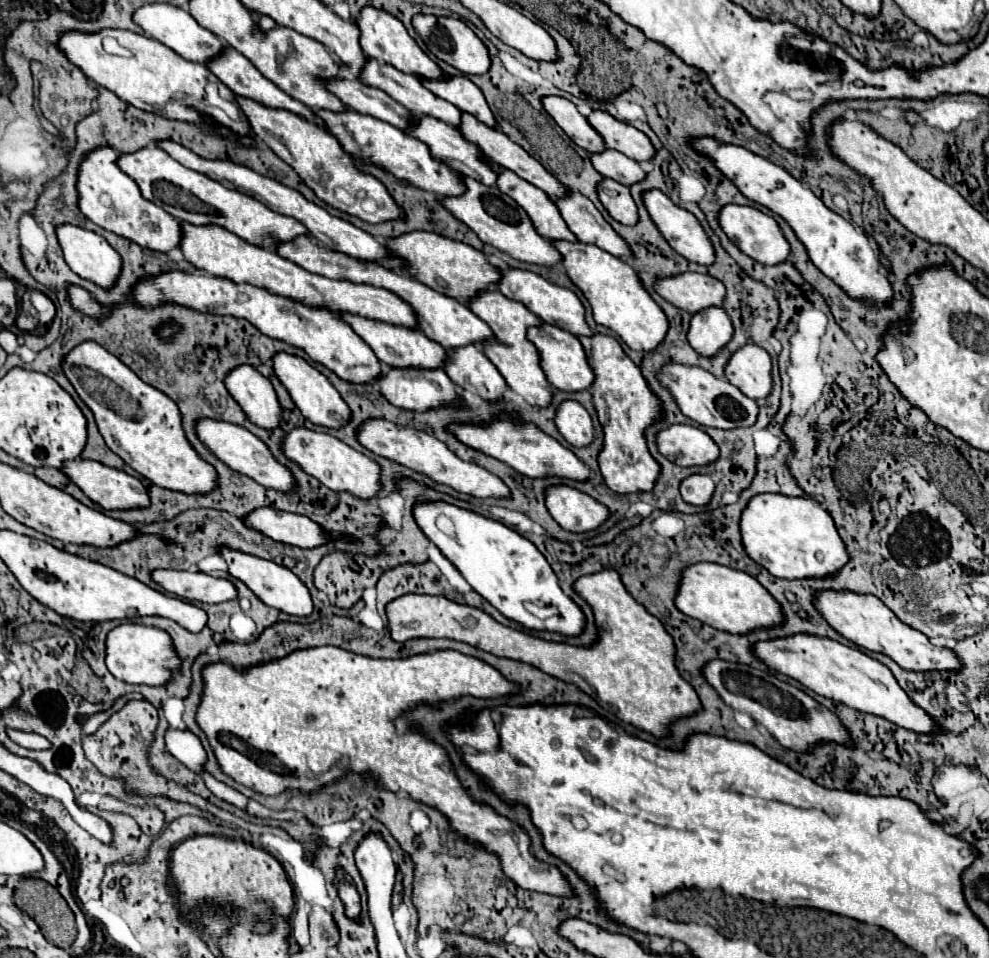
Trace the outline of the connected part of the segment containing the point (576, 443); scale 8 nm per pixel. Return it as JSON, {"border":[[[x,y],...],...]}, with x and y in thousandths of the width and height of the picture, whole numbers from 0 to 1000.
{"border":[[[571,419],[563,427],[561,444],[565,452],[573,458],[579,467],[594,467],[602,458],[602,446],[600,437],[594,431],[594,427],[583,419]]]}

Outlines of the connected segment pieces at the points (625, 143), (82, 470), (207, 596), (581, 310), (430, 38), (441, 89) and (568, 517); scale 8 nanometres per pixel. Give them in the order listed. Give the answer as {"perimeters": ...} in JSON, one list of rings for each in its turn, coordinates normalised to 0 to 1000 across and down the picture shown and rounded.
{"perimeters":[[[[598,116],[594,122],[596,128],[606,137],[612,147],[614,156],[622,156],[642,168],[658,168],[662,164],[662,153],[658,151],[656,143],[642,135],[632,126],[624,126],[612,116]]],[[[76,479],[72,483],[66,483],[64,492],[94,525],[102,527],[106,533],[114,533],[114,531],[120,531],[120,533],[147,531],[153,525],[147,506],[139,498],[128,496],[126,492],[120,492],[120,490],[114,490],[114,487],[104,487],[104,483],[86,481],[86,479]]],[[[155,596],[155,606],[169,619],[175,619],[189,627],[201,629],[225,629],[240,623],[240,615],[232,604],[213,602],[201,596]]],[[[515,281],[515,283],[509,283],[509,295],[505,295],[505,304],[511,310],[515,310],[519,314],[525,314],[531,320],[537,320],[537,325],[541,325],[541,329],[545,329],[555,339],[571,343],[571,346],[579,348],[581,352],[592,352],[592,350],[598,352],[600,350],[600,346],[596,343],[596,339],[592,335],[592,320],[589,320],[587,312],[577,302],[559,297],[553,291],[549,291],[549,289],[545,289],[537,283]]],[[[420,16],[418,26],[422,34],[428,39],[432,51],[446,64],[454,66],[462,74],[470,78],[488,78],[496,70],[496,57],[490,45],[472,28],[466,20],[452,20],[452,18],[440,18],[440,16]]],[[[456,80],[456,82],[452,82],[452,87],[436,87],[432,82],[426,82],[426,85],[432,93],[440,95],[440,99],[458,108],[466,116],[476,118],[492,133],[498,133],[498,135],[505,133],[490,101],[488,101],[488,97],[486,97],[486,93],[478,85],[474,85],[472,80]]],[[[573,506],[553,510],[553,531],[559,542],[577,556],[602,554],[618,538],[612,527]]]]}

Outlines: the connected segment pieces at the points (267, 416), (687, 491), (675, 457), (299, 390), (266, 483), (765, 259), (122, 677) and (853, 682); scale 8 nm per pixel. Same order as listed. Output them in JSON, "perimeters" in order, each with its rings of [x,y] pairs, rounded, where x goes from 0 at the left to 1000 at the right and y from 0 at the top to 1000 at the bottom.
{"perimeters":[[[[250,381],[240,383],[238,387],[234,387],[234,391],[230,391],[228,402],[254,442],[270,450],[284,444],[286,429],[280,410],[274,398],[262,387]]],[[[699,496],[689,504],[689,519],[693,525],[713,529],[717,527],[723,513],[723,504],[717,496]]],[[[678,444],[664,454],[666,471],[689,487],[709,487],[727,479],[727,467],[709,448],[699,444]]],[[[282,368],[282,371],[278,371],[276,379],[278,379],[278,391],[290,404],[296,421],[302,425],[306,435],[312,437],[316,444],[327,444],[333,448],[345,448],[355,439],[353,423],[345,416],[345,412],[331,398],[331,394],[327,389],[323,389],[321,385],[316,385],[310,377],[302,375],[298,371],[292,371],[292,368]]],[[[203,437],[199,442],[199,452],[201,452],[203,460],[236,492],[246,494],[246,496],[258,500],[262,506],[284,513],[284,515],[294,515],[300,510],[300,502],[298,502],[296,494],[288,485],[284,485],[274,475],[272,467],[262,456],[258,456],[254,450],[250,450],[248,446],[238,446],[236,442],[221,442],[215,437]]],[[[733,214],[727,222],[727,231],[731,241],[743,252],[743,256],[755,264],[757,268],[761,268],[765,275],[771,277],[788,277],[794,275],[800,266],[800,258],[798,252],[794,249],[790,237],[786,235],[786,231],[774,222],[769,222],[767,218],[761,216],[749,216],[749,214]]],[[[124,650],[108,663],[108,696],[124,713],[163,717],[169,715],[183,700],[183,686],[175,675],[175,667],[169,659],[157,654]]],[[[802,663],[796,667],[767,669],[763,673],[763,684],[776,696],[802,707],[804,711],[812,713],[826,725],[838,728],[873,744],[889,746],[923,765],[931,767],[953,765],[953,761],[943,753],[943,748],[939,748],[933,738],[925,736],[919,730],[919,725],[909,717],[899,696],[895,696],[893,692],[875,684],[869,677],[860,677],[840,667],[824,667],[824,663]]]]}

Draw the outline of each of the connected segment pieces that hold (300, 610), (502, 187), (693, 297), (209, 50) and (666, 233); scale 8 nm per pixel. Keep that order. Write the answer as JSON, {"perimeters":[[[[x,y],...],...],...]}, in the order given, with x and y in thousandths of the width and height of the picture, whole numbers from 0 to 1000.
{"perimeters":[[[[232,571],[223,573],[223,581],[232,588],[232,598],[238,604],[246,606],[254,617],[258,617],[258,621],[262,621],[262,625],[266,625],[266,629],[270,629],[272,634],[278,634],[298,644],[312,644],[316,640],[316,625],[312,615],[304,609],[304,604],[298,598],[290,596],[290,592],[282,592],[280,588],[274,588],[256,579],[248,579]]],[[[503,170],[501,174],[509,178],[503,191],[505,199],[509,199],[511,204],[517,204],[517,208],[521,208],[533,220],[533,224],[541,233],[541,239],[547,247],[555,252],[577,252],[577,254],[583,252],[583,247],[575,241],[561,210],[555,204],[549,204],[549,199],[545,199],[541,193],[533,191],[531,187],[525,187],[519,178],[513,178]]],[[[695,285],[683,291],[666,291],[666,306],[683,320],[707,327],[715,320],[731,320],[733,297],[717,287]]],[[[155,3],[155,5],[145,5],[137,11],[134,16],[137,24],[149,34],[153,37],[155,41],[163,43],[165,47],[173,49],[177,55],[181,55],[185,62],[189,64],[197,64],[197,66],[211,66],[215,64],[219,57],[225,55],[228,51],[228,45],[213,32],[205,30],[195,18],[191,11],[187,9],[181,9],[177,5],[169,5],[169,3]]],[[[654,199],[654,204],[650,204],[650,210],[652,210],[652,216],[654,216],[658,229],[662,229],[662,235],[666,237],[666,241],[670,241],[670,247],[674,249],[674,254],[678,254],[678,258],[687,266],[691,266],[693,270],[707,275],[707,277],[721,277],[723,275],[723,258],[701,222],[685,216],[668,199]]]]}

